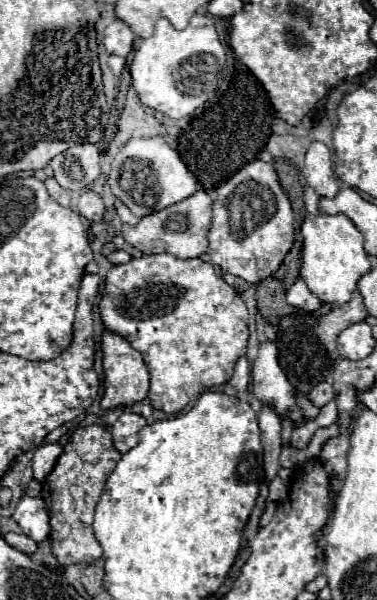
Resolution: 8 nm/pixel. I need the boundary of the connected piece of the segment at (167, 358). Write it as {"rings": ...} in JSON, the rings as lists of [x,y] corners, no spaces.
{"rings":[[[173,254],[141,256],[127,264],[113,266],[107,274],[105,288],[107,290],[99,302],[103,324],[107,330],[123,336],[143,354],[151,374],[149,402],[153,408],[175,414],[203,390],[231,380],[235,362],[245,354],[247,348],[247,308],[239,294],[215,274],[215,268],[209,262],[199,258],[181,260]]]}

